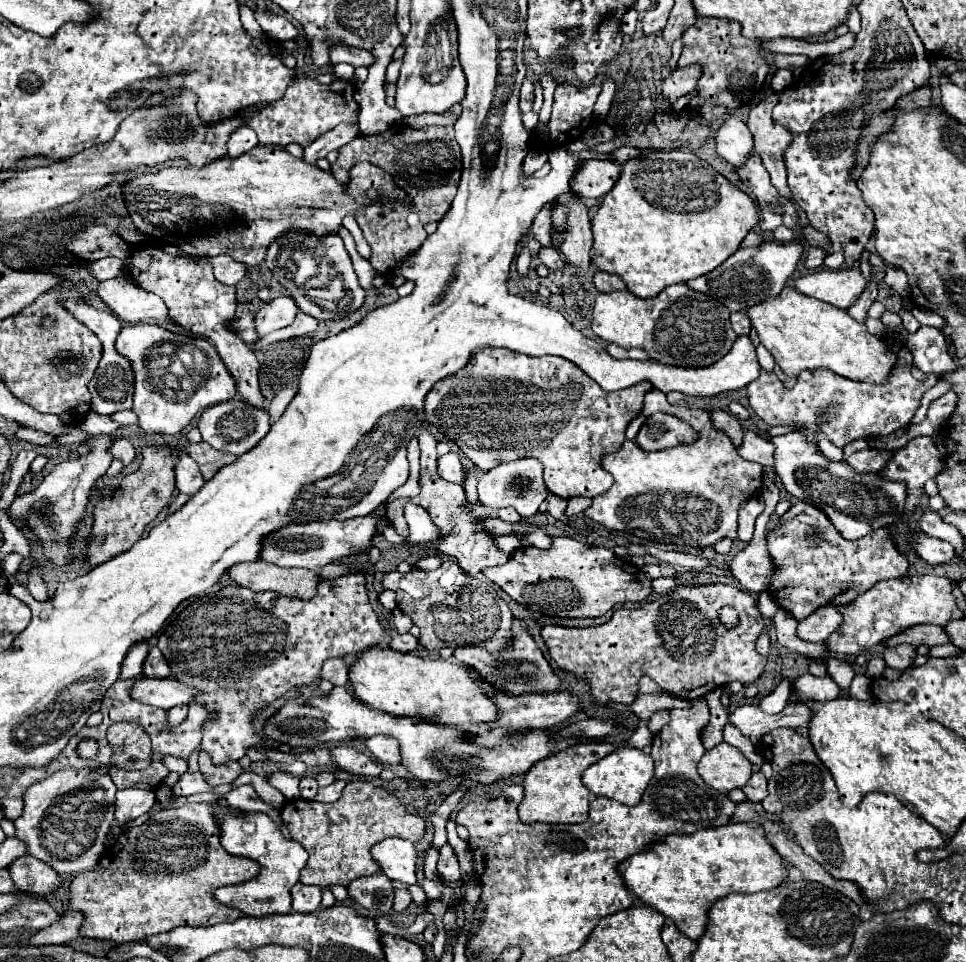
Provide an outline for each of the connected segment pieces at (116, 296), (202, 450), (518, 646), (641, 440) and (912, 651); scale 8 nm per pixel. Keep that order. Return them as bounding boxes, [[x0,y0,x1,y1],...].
[[98,279,168,323],[186,443,236,481],[454,619,560,695],[636,413,696,451],[882,645,916,671]]

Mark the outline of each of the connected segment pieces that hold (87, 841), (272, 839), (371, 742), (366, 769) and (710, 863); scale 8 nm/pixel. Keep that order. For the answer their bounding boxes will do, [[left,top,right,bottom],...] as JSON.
[[14,767,116,875],[212,801,308,917],[368,735,400,765],[330,745,380,777],[618,823,788,939]]

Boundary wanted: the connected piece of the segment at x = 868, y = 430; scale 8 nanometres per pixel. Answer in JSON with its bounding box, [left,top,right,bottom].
[748,349,938,447]

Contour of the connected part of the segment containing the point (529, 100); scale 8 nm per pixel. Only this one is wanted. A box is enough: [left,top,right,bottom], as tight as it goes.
[520,79,534,113]

